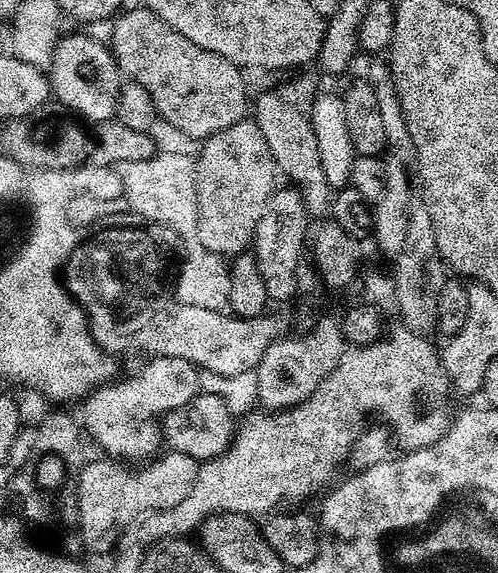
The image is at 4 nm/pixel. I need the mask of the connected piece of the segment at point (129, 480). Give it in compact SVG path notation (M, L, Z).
M170 450L158 454L137 472L128 471L133 469L112 457L100 458L90 463L88 460L77 478L76 530L81 531L81 539L91 554L105 556L114 550L118 535L129 524L155 511L175 509L179 501L187 498L195 485L199 466L199 461L187 457L187 453Z

